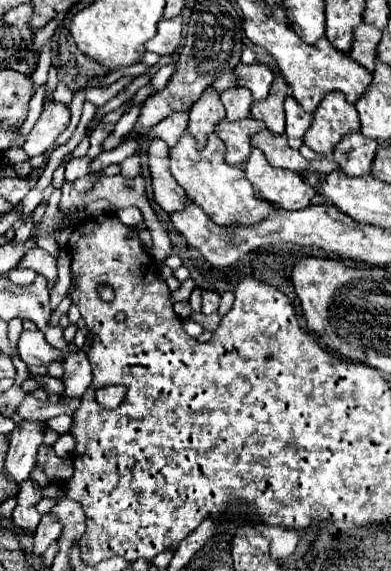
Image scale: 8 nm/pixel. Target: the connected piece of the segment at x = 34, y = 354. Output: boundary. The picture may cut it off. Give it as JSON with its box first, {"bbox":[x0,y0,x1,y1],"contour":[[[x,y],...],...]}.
{"bbox":[18,329,64,365],"contour":[[[40,329],[22,331],[18,339],[18,353],[26,365],[48,365],[56,359],[64,359],[64,353],[50,347]]]}

